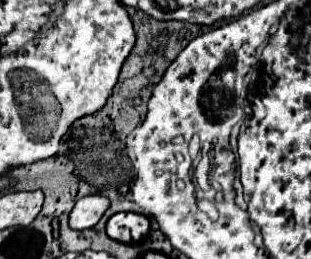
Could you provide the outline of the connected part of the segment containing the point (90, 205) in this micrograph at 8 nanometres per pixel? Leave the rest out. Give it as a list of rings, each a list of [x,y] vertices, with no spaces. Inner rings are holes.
[[[93,194],[93,196],[83,196],[81,200],[77,200],[71,216],[69,216],[69,226],[73,230],[87,230],[93,228],[101,216],[105,214],[105,210],[109,208],[109,200],[101,194]]]

